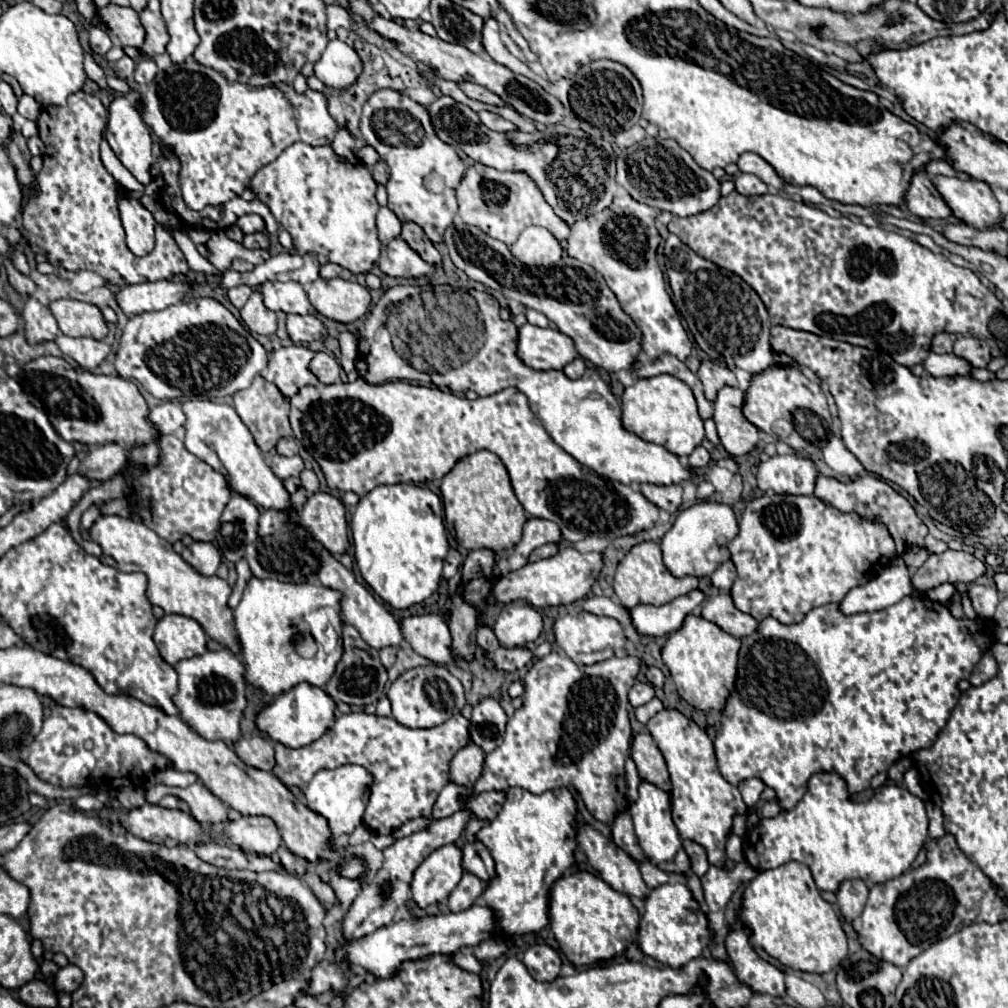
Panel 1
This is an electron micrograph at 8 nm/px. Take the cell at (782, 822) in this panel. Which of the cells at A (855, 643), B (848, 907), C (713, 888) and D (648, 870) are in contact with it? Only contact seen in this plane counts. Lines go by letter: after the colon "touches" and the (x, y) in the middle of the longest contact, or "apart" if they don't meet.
A: touches (814, 774)
B: touches (851, 879)
C: touches (749, 866)
D: apart

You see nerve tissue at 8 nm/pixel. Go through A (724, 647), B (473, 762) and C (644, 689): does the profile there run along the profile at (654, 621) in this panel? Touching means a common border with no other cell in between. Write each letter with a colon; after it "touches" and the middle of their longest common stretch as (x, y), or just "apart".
A: touches (681, 625)
B: apart
C: apart

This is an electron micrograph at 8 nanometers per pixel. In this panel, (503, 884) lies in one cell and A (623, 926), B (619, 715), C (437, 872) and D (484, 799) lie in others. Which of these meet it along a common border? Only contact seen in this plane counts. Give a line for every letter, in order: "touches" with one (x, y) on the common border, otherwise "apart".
A: touches (548, 896)
B: touches (529, 790)
C: apart
D: touches (501, 807)

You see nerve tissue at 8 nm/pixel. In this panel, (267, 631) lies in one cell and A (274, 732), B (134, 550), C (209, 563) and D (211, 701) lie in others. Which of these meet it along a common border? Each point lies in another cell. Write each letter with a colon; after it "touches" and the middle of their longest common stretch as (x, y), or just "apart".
A: touches (298, 684)
B: touches (236, 632)
C: apart
D: touches (244, 668)

